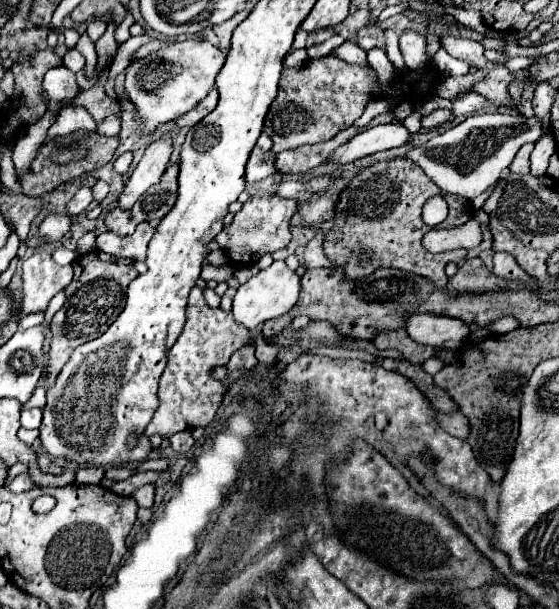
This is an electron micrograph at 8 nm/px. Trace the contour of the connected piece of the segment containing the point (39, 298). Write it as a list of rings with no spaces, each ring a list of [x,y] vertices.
[[[38,249],[32,257],[24,261],[24,295],[20,313],[30,315],[38,311],[46,311],[50,299],[62,291],[72,281],[72,265],[58,265],[50,251]]]

